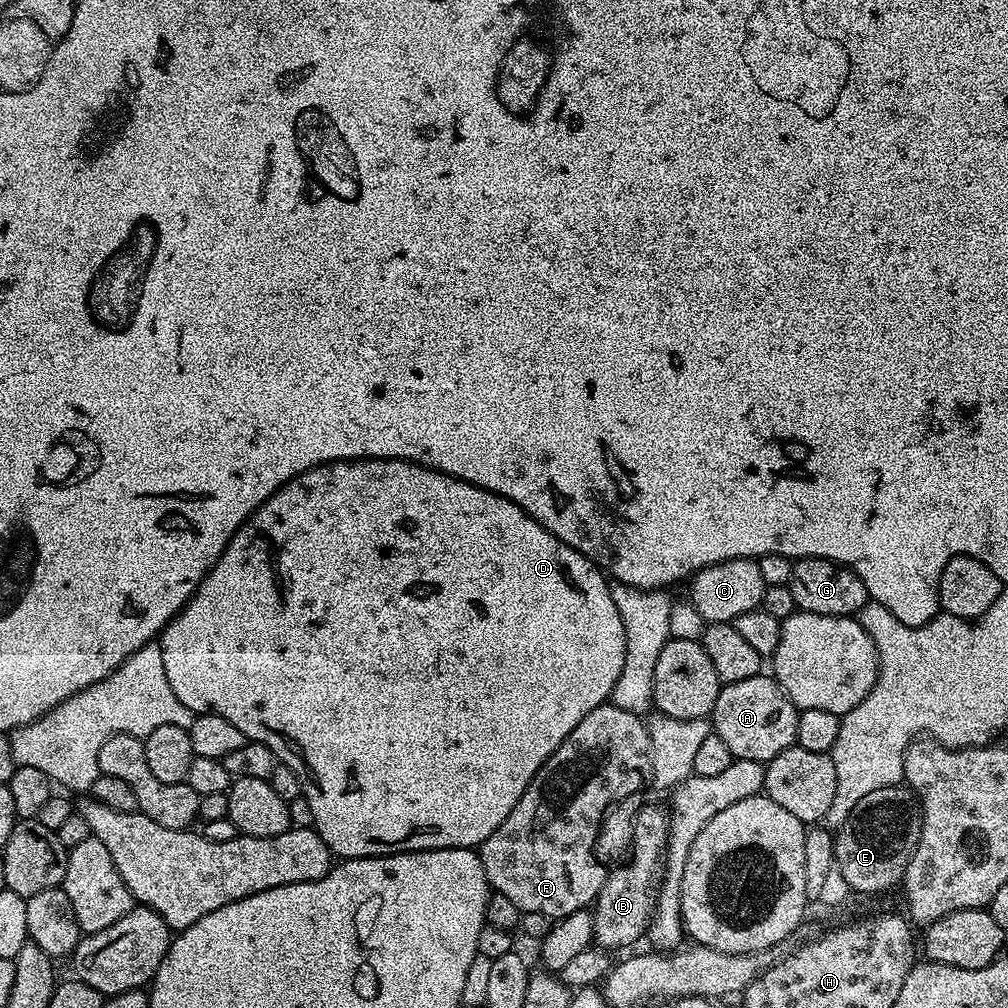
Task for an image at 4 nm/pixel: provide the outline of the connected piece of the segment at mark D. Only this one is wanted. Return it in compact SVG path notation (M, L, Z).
M336 460L332 464L320 464L317 468L306 470L296 476L288 484L283 484L247 522L238 529L234 538L226 546L226 550L218 558L218 562L209 570L198 590L190 597L174 619L168 623L158 637L162 650L162 663L166 666L166 679L170 682L170 690L178 694L178 702L186 706L194 714L213 712L233 726L242 730L245 741L261 744L276 755L279 763L290 766L294 774L298 774L298 782L303 803L308 803L312 811L311 823L316 832L326 842L333 857L345 860L357 860L363 856L393 856L399 852L429 852L435 848L471 848L475 849L483 840L490 838L502 822L518 806L518 798L530 786L534 774L562 746L562 742L594 710L605 703L614 690L614 682L618 682L618 674L622 674L622 662L626 662L626 630L622 626L622 618L618 606L614 606L614 598L610 580L596 565L592 564L581 552L566 546L550 530L546 530L526 510L522 510L514 502L502 498L485 488L474 486L465 480L435 472L433 468L423 468L410 460Z

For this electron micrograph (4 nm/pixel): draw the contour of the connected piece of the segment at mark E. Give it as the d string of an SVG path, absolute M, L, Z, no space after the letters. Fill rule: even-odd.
M907 786L874 790L874 794L866 794L866 798L862 798L862 802L858 802L854 810L850 810L850 818L846 818L846 822L842 822L842 826L834 832L834 867L841 871L842 878L853 893L888 892L895 884L897 887L903 881L904 871L920 837L920 814L918 801L912 789Z

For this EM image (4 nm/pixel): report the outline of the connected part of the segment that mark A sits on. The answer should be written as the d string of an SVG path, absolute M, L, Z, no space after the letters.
M761 674L742 682L723 685L718 702L714 702L710 724L714 735L730 746L733 758L767 762L796 744L798 709L788 701L788 695L771 675Z

